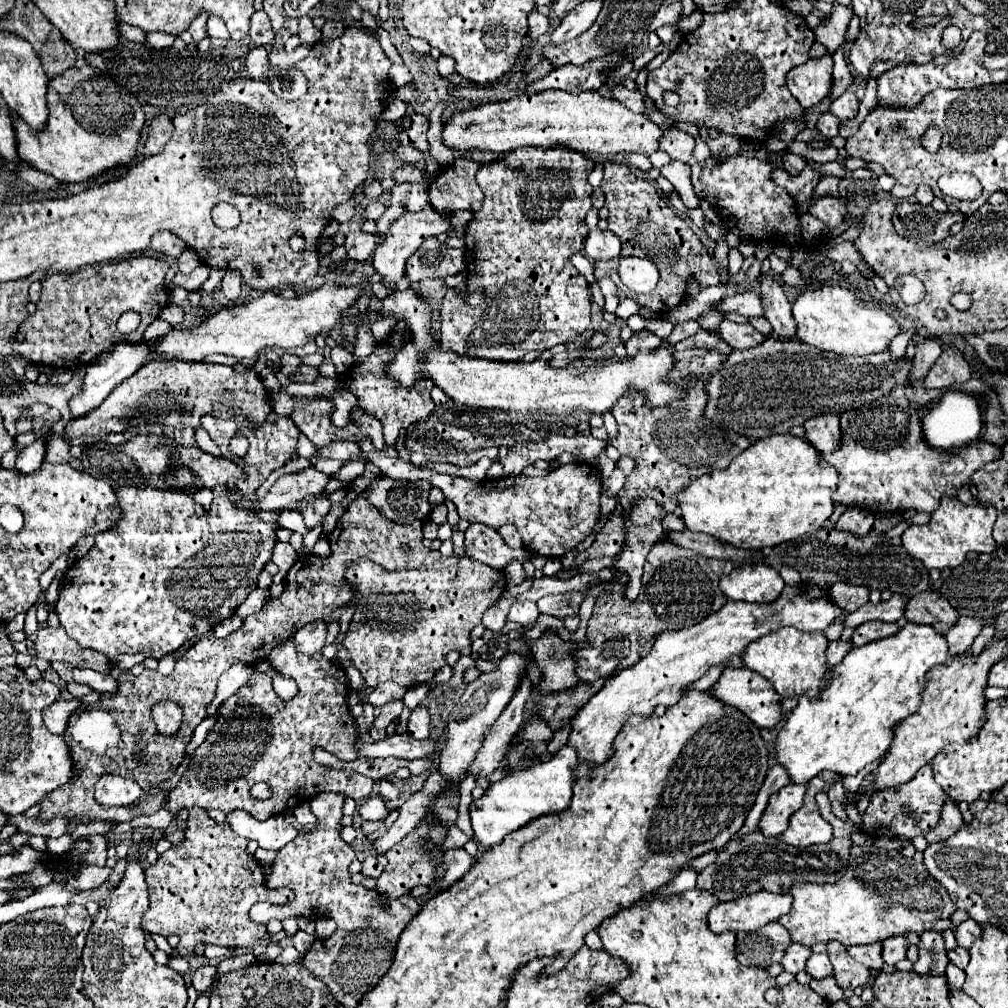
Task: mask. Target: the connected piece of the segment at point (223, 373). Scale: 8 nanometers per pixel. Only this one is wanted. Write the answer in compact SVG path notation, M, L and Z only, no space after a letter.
M150 361L140 367L132 377L124 379L110 397L96 407L88 417L66 425L66 435L78 439L84 435L106 437L110 433L124 433L140 423L166 423L172 429L198 429L200 417L212 415L218 419L230 419L244 415L250 427L260 427L272 413L270 395L258 373L252 369L236 371L226 365L214 363L180 363L180 361Z

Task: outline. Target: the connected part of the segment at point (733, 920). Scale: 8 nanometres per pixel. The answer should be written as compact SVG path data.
M758 891L728 903L718 903L708 913L708 923L714 933L722 931L756 931L764 925L778 921L788 913L792 895L774 895Z

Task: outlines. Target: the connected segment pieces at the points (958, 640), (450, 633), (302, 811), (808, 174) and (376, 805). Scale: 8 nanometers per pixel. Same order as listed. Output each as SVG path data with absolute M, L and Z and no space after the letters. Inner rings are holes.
M960 617L958 623L954 625L952 631L946 633L946 641L948 641L948 647L950 647L950 655L960 655L964 653L966 649L970 649L972 641L980 635L982 627L986 623L994 625L996 617L992 619L972 619L972 617Z
M430 551L418 569L394 573L380 569L368 559L360 559L346 569L346 577L352 585L356 585L356 593L362 599L352 617L344 645L370 689L384 681L394 681L404 687L432 683L434 673L446 665L446 655L454 649L462 651L470 645L470 631L480 625L486 609L494 605L506 589L504 573L488 569L488 565L472 561L470 557L462 557L460 561L456 561L454 555L442 557L440 551Z
M308 803L296 807L296 809L294 809L294 817L296 817L296 821L298 821L302 827L306 827L306 829L312 829L312 825L316 823L316 817L310 813Z
M806 167L802 173L798 173L796 177L788 177L788 173L782 173L782 169L774 169L774 179L778 185L786 187L788 193L794 197L796 203L808 201L818 185L818 181L824 175L818 173L814 167Z
M372 795L364 801L360 801L360 805L358 805L358 815L364 821L380 821L380 819L386 819L388 813L390 813L388 801L380 795Z

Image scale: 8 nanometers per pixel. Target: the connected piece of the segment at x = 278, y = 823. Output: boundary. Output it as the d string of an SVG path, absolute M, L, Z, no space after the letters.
M228 813L230 827L246 839L254 839L266 851L280 851L296 837L296 829L282 815L274 815L268 821L256 821L248 813Z

